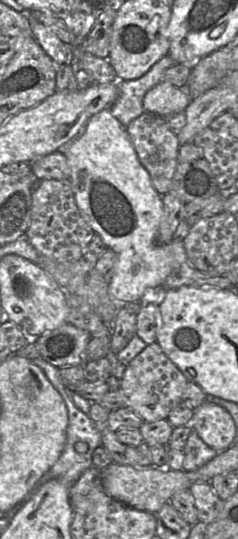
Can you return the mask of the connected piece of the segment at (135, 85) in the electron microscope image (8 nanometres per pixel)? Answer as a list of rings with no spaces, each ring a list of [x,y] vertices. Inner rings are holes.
[[[169,55],[162,57],[143,76],[129,81],[116,79],[118,97],[108,108],[111,114],[125,127],[135,118],[142,115],[143,97],[148,90],[161,82],[164,71],[178,64]]]

